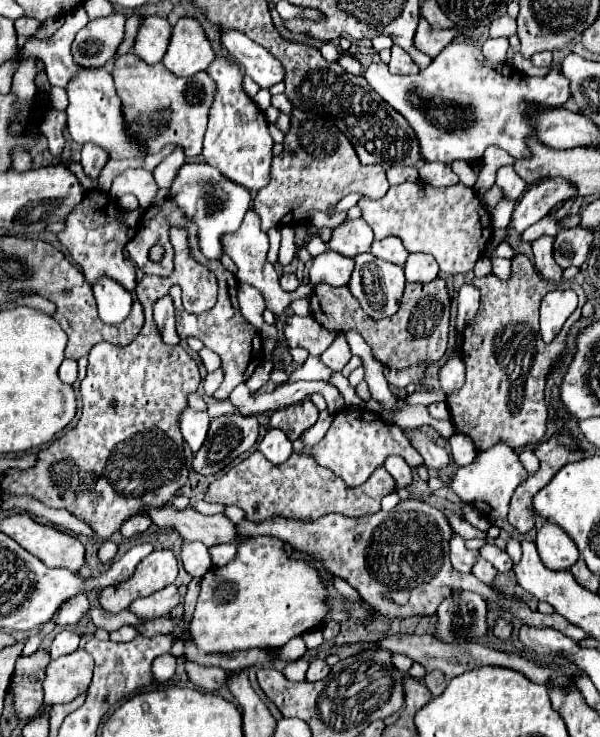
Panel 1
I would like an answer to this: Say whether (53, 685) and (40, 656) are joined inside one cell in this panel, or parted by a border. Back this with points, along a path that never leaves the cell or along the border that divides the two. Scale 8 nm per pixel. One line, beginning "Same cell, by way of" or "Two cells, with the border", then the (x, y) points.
Two cells, with the border (34, 718), (34, 716), (38, 713), (38, 710), (42, 707), (43, 704), (44, 691), (42, 684), (46, 677), (47, 665), (50, 663), (50, 659)

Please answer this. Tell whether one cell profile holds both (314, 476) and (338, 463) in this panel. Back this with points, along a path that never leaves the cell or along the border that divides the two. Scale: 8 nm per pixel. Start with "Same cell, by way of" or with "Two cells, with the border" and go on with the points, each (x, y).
Two cells, with the border (294, 452), (311, 456), (318, 463), (318, 466), (331, 469), (335, 475), (338, 475), (351, 487), (362, 485), (377, 470)

